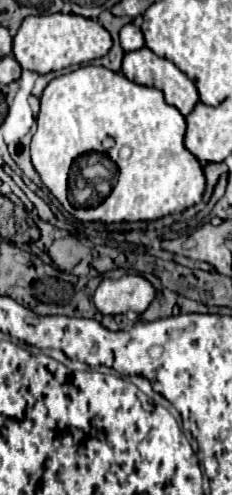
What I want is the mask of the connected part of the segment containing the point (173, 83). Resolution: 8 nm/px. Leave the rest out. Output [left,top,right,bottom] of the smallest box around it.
[121,46,199,116]

